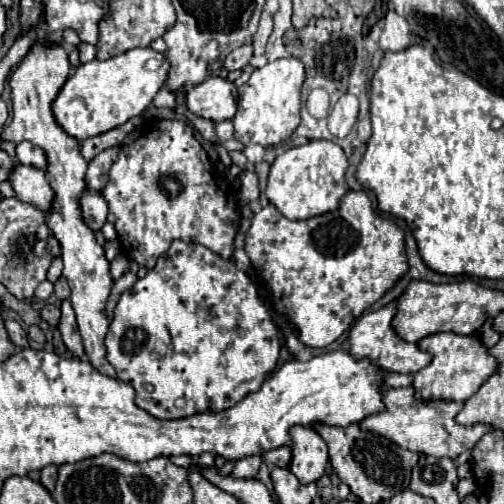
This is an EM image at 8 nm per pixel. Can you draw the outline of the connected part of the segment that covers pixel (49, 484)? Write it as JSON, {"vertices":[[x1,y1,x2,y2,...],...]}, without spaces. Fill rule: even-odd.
{"vertices":[[46,466,42,472,40,472,40,484,44,488,48,488,50,492,54,492,54,486,56,486,56,478,58,478,58,466]]}

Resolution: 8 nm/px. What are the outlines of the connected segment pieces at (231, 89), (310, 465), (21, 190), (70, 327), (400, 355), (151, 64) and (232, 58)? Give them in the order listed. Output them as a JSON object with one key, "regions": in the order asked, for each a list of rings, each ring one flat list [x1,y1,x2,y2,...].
{"regions":[[[212,76,188,90,186,106,192,114,218,124,236,116,236,96,236,86,230,80]],[[292,426,292,464,288,464,290,472,300,480,300,484,316,482,324,476,328,466,328,448,322,436,314,428]],[[18,164,10,176,10,184,16,190,18,200,34,204,42,212,50,208,50,196,54,196,54,192,50,192,50,184,42,168]],[[62,300,62,318,60,318,58,328,60,328,62,340,64,340,64,344,68,346,68,350,72,350,76,356,82,356,82,354,84,354,82,338,80,338,80,334,78,334,76,314,74,314,74,310,72,310,70,300]],[[388,304,376,312,368,312,368,314,360,316,348,336,350,354,356,358,370,358,376,366,380,366,382,370,388,370,388,372,404,372,404,374,412,372,414,374,432,362,432,354,420,350,420,346,414,342,402,340,392,328,394,316,396,316,396,304]],[[134,48,104,62,92,60,88,64,80,64,52,104,54,118,70,136,78,140,118,128,130,118,140,116,152,104,154,96,168,80,170,68,168,58,152,48]],[[250,44,240,46,240,48,236,48,234,52,230,52,230,54,226,56,226,60,224,60,224,68,226,68,228,72,232,72,232,70,242,70,242,68,248,66,252,54,254,54,254,50,252,50]]]}

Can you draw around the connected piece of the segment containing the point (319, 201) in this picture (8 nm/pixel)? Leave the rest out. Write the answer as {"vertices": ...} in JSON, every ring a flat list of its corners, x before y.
{"vertices":[[310,140,304,146,286,150,272,162,266,196,270,204,274,204,290,220,304,220,326,214,330,210,336,210,340,198,348,192,344,178,346,168,348,160,338,144,328,140]]}

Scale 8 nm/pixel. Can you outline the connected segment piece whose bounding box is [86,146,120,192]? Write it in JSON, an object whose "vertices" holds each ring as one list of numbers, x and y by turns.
{"vertices":[[118,146,108,148,108,150,100,152,100,154,88,164,88,172,86,172,86,186,88,186,88,190,100,192,100,190,106,186,110,164,116,160,118,152,120,152]]}

